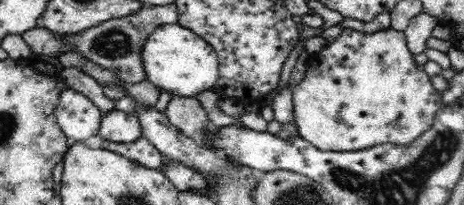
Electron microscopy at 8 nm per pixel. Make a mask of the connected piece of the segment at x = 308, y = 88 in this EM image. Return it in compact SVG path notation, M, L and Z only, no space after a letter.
M352 28L343 29L334 42L312 53L302 82L292 89L298 136L323 151L366 150L386 143L410 144L432 126L434 115L443 105L442 93L432 85L431 76L416 65L414 56L408 48L405 32L389 28L366 34Z

